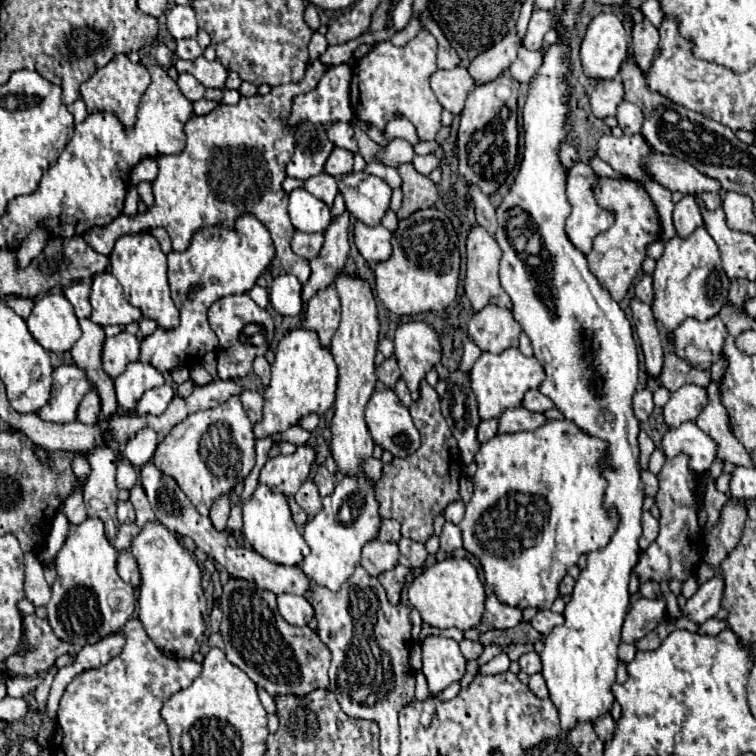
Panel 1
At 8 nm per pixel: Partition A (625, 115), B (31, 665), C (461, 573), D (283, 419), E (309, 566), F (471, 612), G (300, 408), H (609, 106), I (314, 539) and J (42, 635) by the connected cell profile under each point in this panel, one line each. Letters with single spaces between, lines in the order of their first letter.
A
B J
C F
D G
E I
H

